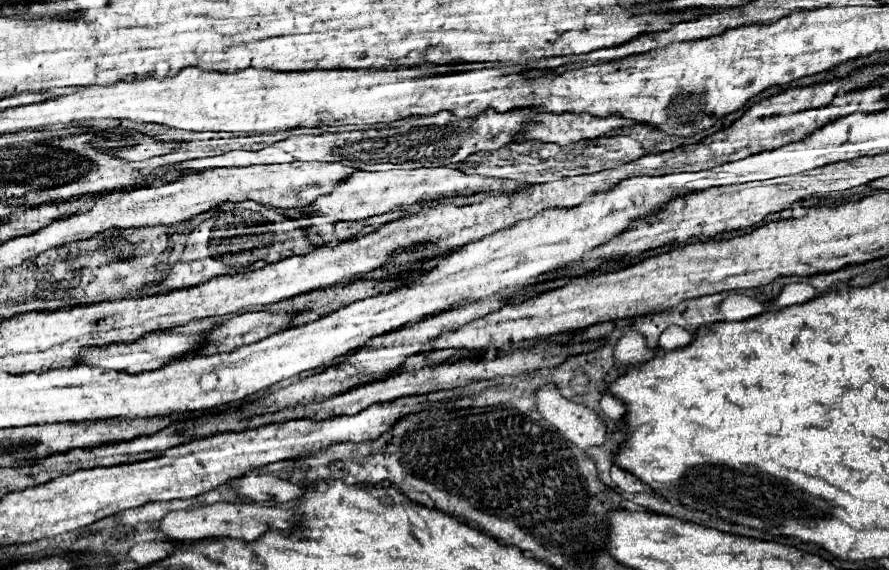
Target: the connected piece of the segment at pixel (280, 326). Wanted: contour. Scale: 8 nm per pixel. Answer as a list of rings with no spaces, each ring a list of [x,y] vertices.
[[[242,312],[234,314],[226,320],[218,330],[208,332],[210,342],[202,356],[218,354],[218,352],[232,352],[244,344],[258,342],[268,338],[280,330],[288,330],[294,326],[296,312]]]

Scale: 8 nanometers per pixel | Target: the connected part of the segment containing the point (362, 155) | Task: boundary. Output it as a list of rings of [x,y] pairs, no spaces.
[[[486,110],[478,118],[458,120],[450,116],[446,124],[446,112],[426,116],[424,122],[420,118],[410,118],[406,124],[398,128],[384,128],[384,130],[354,130],[354,132],[340,132],[340,134],[320,134],[320,136],[290,136],[282,142],[266,146],[258,152],[234,150],[212,158],[200,158],[182,162],[178,166],[190,170],[202,168],[234,168],[234,166],[252,166],[252,164],[282,164],[282,162],[296,162],[296,160],[318,160],[318,162],[344,162],[344,164],[374,164],[374,162],[440,162],[438,166],[456,166],[458,162],[466,160],[474,152],[482,150],[498,150],[510,142],[530,118],[534,110],[510,110],[510,112],[494,112]]]

